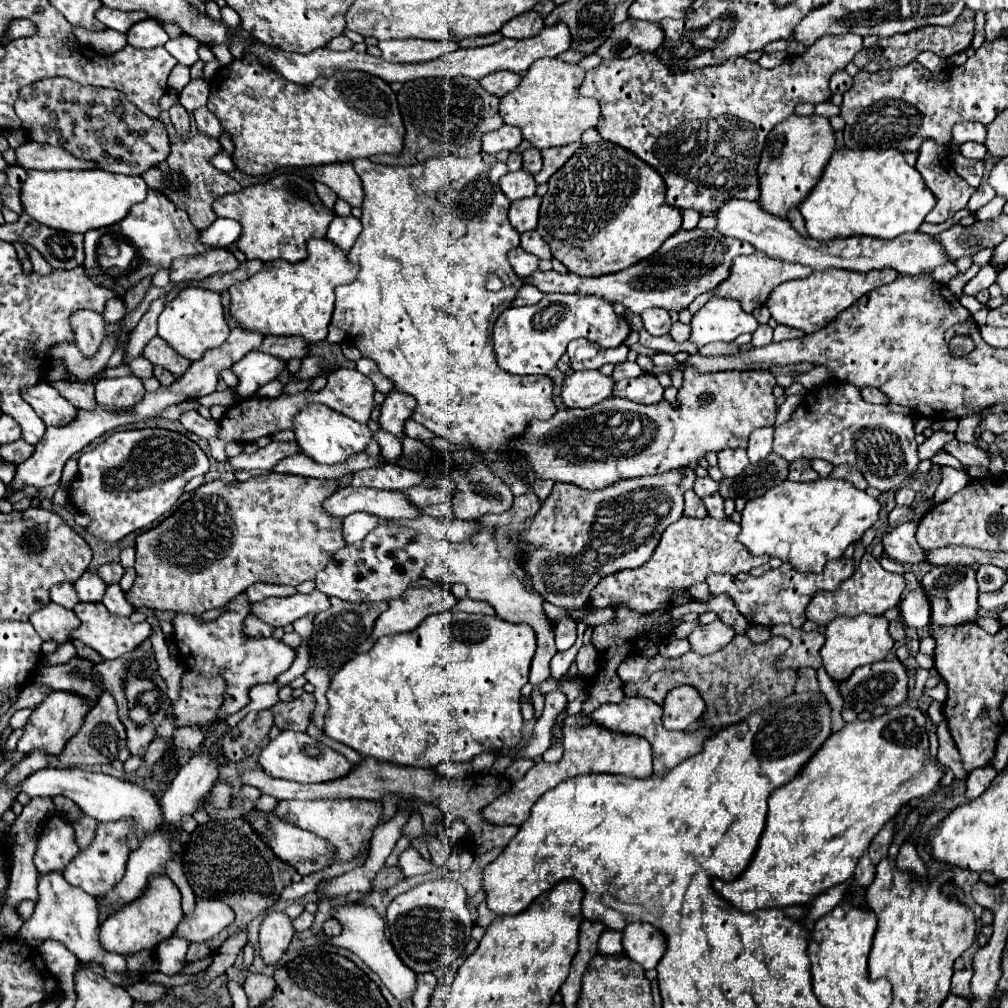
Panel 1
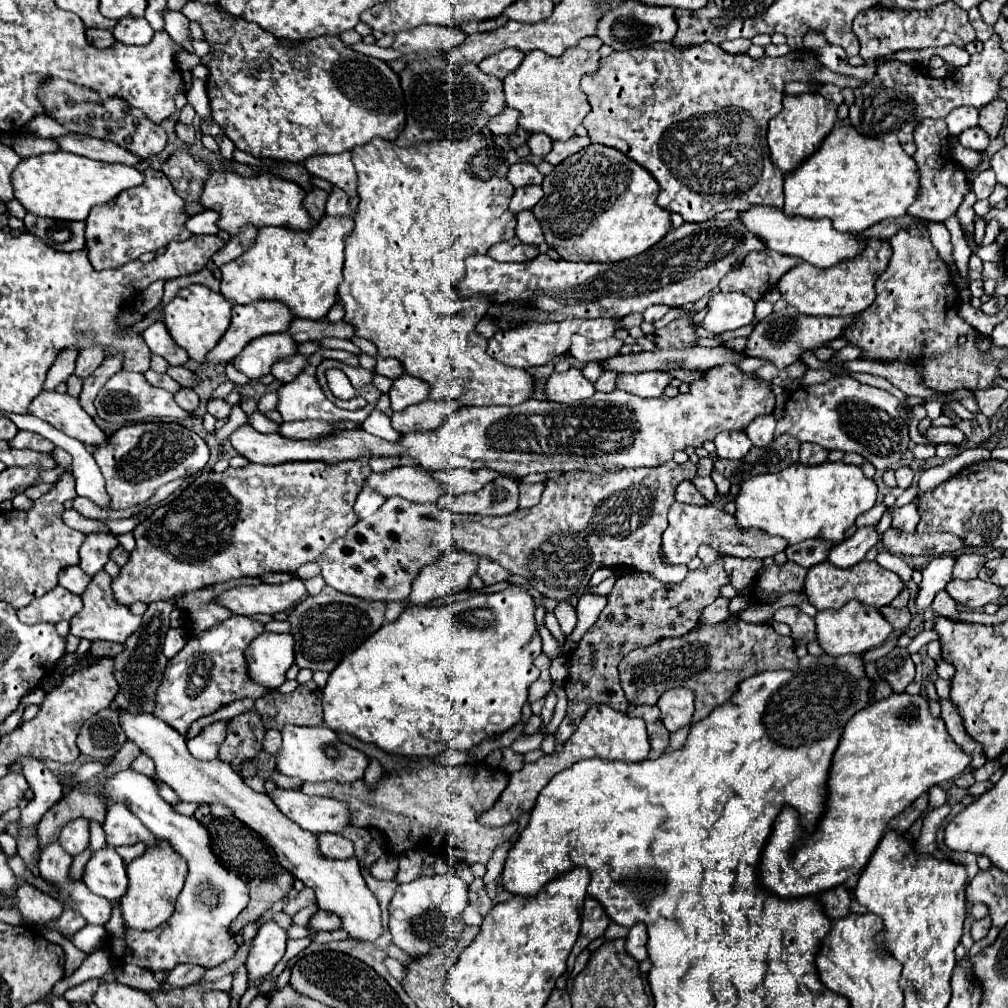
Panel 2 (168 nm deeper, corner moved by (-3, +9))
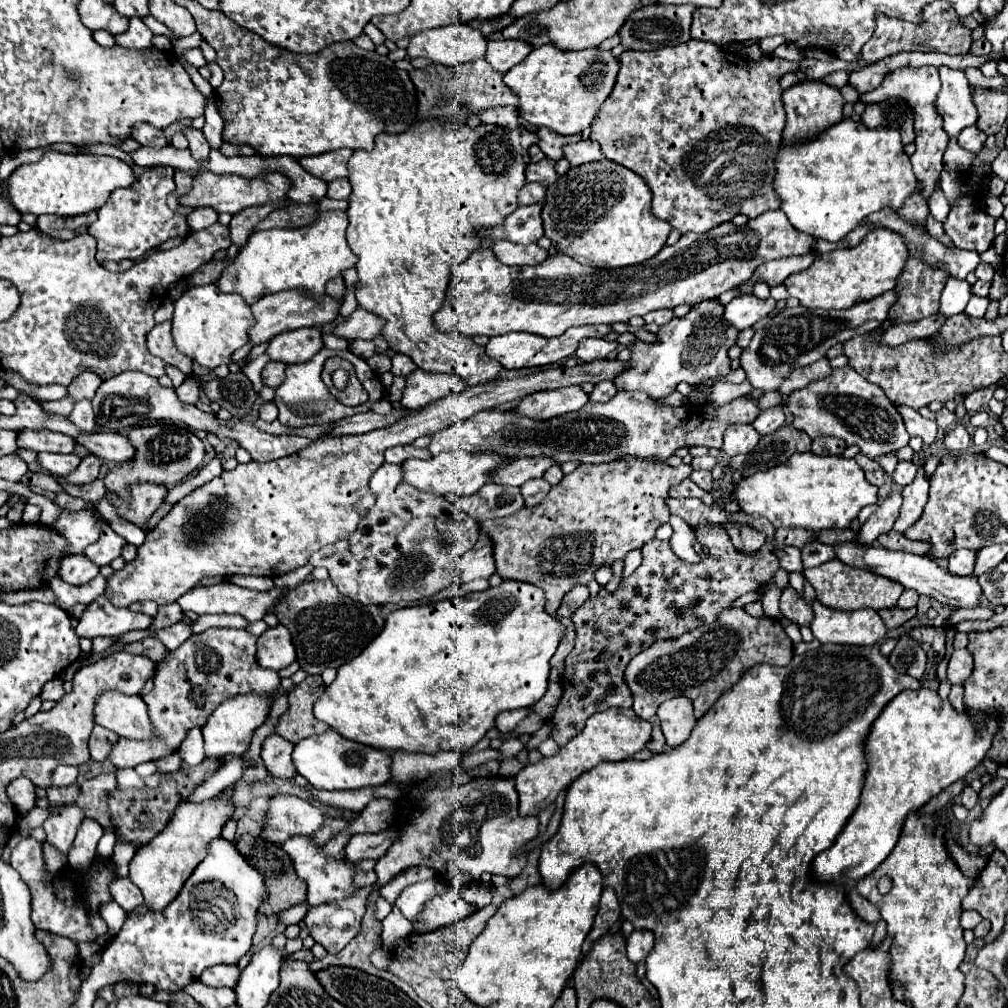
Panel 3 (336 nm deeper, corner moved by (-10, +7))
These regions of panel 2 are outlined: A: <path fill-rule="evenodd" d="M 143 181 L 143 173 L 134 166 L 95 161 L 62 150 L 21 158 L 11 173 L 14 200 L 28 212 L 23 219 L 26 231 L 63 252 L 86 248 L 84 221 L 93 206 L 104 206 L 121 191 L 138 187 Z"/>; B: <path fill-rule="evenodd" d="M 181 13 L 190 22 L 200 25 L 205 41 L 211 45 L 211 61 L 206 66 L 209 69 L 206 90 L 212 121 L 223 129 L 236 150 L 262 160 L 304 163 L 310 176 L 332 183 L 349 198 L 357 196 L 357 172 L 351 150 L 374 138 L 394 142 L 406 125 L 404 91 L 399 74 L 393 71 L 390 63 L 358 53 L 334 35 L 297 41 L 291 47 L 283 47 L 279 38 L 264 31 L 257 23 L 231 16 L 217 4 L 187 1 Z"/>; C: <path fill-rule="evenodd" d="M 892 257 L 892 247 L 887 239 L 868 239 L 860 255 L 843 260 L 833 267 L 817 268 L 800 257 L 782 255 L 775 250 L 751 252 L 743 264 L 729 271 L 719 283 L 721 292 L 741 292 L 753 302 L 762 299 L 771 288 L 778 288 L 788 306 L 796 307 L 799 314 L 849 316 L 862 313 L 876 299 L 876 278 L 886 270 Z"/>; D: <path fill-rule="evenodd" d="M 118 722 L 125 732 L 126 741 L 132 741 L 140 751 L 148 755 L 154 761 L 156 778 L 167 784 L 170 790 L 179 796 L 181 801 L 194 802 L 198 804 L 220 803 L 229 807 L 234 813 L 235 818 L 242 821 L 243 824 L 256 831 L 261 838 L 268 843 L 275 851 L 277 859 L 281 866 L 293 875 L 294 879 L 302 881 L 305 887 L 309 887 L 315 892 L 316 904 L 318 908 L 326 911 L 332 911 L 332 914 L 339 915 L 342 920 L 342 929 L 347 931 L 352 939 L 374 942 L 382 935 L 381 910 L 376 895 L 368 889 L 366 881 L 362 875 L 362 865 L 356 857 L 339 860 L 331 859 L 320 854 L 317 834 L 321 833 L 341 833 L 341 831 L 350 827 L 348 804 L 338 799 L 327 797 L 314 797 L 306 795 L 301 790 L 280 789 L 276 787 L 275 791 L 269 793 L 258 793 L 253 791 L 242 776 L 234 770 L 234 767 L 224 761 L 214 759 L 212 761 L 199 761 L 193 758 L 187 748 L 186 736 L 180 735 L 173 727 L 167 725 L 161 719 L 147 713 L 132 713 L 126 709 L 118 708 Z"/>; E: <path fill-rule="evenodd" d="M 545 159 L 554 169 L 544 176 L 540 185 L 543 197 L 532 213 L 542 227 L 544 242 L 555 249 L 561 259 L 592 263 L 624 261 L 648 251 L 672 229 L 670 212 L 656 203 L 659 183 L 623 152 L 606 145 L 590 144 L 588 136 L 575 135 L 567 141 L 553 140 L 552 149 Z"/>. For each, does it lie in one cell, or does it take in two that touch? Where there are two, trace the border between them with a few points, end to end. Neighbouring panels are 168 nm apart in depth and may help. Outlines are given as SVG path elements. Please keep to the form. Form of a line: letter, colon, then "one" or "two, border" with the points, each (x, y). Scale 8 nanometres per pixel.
A: two, border (28, 212), (62, 220), (83, 221)
B: two, border (350, 152), (344, 150), (338, 153), (315, 153), (311, 154), (304, 162)
C: two, border (802, 262), (793, 266), (777, 282), (776, 287)
D: two, border (268, 795), (274, 805), (286, 816), (303, 828), (316, 834)
E: two, border (590, 144), (570, 154), (554, 166)

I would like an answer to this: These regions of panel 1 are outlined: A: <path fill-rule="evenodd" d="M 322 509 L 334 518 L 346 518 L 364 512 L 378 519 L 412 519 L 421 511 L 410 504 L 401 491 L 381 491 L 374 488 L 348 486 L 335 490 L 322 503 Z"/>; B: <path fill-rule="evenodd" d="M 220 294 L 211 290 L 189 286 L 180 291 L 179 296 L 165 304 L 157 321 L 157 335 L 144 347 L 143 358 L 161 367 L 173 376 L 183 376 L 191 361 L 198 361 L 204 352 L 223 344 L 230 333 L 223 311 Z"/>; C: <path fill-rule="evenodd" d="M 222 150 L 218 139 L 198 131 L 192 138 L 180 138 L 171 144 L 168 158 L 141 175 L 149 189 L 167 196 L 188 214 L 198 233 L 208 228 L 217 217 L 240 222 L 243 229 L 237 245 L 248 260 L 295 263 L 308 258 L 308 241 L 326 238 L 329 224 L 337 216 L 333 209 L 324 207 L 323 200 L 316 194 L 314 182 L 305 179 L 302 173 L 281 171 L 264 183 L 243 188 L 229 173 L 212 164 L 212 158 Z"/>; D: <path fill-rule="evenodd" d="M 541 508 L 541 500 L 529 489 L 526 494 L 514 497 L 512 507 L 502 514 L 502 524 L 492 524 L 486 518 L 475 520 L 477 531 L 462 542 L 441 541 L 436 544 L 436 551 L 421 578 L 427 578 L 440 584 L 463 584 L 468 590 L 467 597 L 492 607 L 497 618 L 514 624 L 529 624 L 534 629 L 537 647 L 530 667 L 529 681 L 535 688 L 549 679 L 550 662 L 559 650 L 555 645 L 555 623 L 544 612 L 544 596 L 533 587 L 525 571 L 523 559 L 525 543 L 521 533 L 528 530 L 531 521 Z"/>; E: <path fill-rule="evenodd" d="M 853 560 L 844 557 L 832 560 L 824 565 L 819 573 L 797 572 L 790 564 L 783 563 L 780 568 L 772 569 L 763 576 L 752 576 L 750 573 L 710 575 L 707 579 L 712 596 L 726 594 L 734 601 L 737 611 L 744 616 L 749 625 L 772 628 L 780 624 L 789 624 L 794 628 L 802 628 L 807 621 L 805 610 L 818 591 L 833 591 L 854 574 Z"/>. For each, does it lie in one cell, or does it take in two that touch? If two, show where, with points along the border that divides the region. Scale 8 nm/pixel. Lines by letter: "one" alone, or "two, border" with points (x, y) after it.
A: one
B: two, border (157, 335), (181, 355), (191, 360)
C: two, border (243, 189), (222, 195), (212, 205), (212, 210), (217, 216)
D: one
E: one

